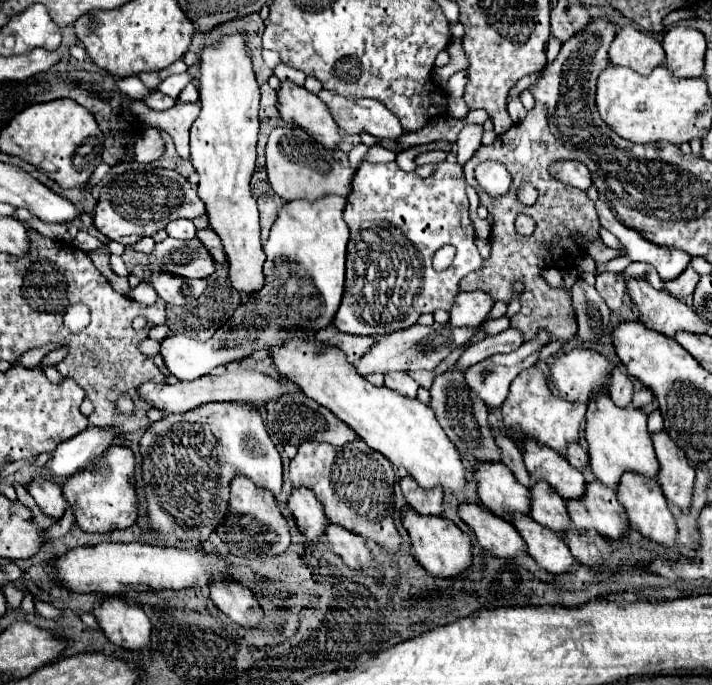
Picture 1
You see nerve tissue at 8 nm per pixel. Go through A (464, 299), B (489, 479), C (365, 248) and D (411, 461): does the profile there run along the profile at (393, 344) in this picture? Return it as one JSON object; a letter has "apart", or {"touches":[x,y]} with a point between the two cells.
{"A":{"touches":[463,326]},"B":"apart","C":{"touches":[398,330]},"D":{"touches":[358,371]}}

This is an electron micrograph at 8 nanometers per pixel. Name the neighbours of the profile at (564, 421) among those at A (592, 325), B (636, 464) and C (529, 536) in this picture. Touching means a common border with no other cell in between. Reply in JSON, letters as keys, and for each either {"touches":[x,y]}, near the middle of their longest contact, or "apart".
{"A":"apart","B":{"touches":[586,411]},"C":"apart"}

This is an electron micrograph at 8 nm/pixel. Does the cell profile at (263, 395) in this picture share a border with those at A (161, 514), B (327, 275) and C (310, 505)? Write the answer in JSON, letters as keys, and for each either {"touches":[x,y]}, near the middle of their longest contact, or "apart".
{"A":{"touches":[211,402]},"B":{"touches":[203,374]},"C":"apart"}

